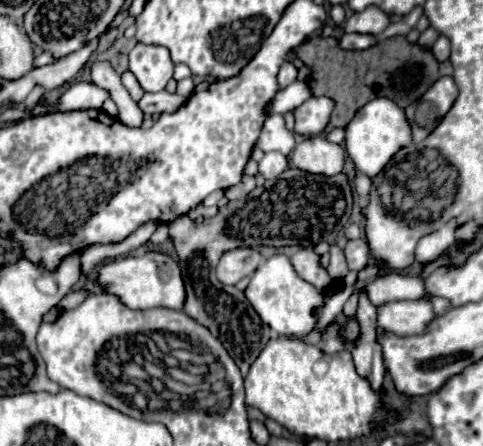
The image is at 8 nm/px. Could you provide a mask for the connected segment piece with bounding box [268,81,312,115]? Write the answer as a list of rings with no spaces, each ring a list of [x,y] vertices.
[[[294,81],[292,85],[288,85],[286,89],[280,89],[276,93],[276,97],[268,105],[268,111],[284,115],[286,111],[294,111],[298,105],[302,105],[310,95],[312,95],[312,91],[310,91],[308,83]]]

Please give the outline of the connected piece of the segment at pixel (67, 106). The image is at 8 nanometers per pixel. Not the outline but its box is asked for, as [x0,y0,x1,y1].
[50,83,110,111]

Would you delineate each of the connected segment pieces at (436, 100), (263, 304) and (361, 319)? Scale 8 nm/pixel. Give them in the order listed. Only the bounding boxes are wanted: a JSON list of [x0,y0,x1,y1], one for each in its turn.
[[406,77,458,143],[244,255,324,335],[350,293,384,391]]

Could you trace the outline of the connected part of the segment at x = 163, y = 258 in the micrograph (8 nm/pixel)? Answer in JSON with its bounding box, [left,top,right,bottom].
[98,253,184,309]

